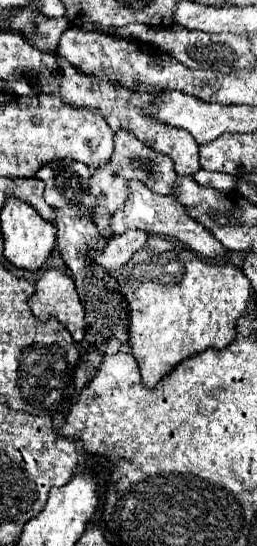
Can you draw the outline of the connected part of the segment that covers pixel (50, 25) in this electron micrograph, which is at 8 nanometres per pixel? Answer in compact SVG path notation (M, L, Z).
M37 16L37 38L35 40L27 40L31 46L43 50L43 52L51 52L57 48L59 38L63 34L63 30L67 30L69 24L65 18L47 18L47 16Z

